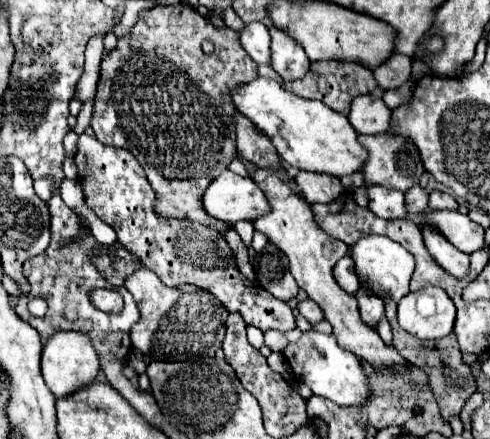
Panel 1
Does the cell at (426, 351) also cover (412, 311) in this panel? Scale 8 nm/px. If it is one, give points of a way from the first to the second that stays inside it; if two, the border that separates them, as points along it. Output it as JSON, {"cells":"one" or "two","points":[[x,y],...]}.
{"cells":"two","points":[[397,301],[397,319],[400,326],[406,332],[429,341],[440,339],[453,333]]}

